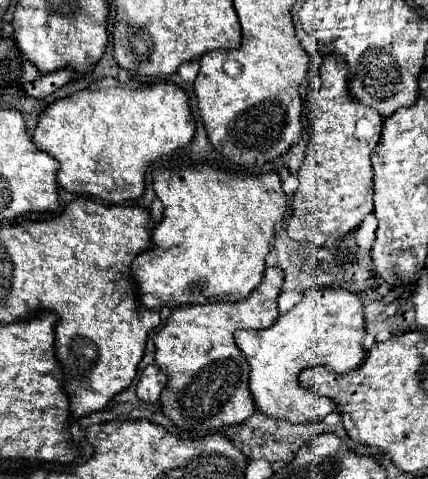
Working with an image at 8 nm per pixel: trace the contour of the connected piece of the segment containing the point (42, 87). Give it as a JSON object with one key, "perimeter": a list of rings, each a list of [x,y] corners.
{"perimeter":[[[62,69],[62,71],[56,71],[56,73],[42,75],[42,77],[38,77],[38,81],[30,83],[30,97],[42,99],[42,97],[54,93],[56,89],[60,89],[62,85],[66,85],[70,79],[72,79],[70,69]]]}

